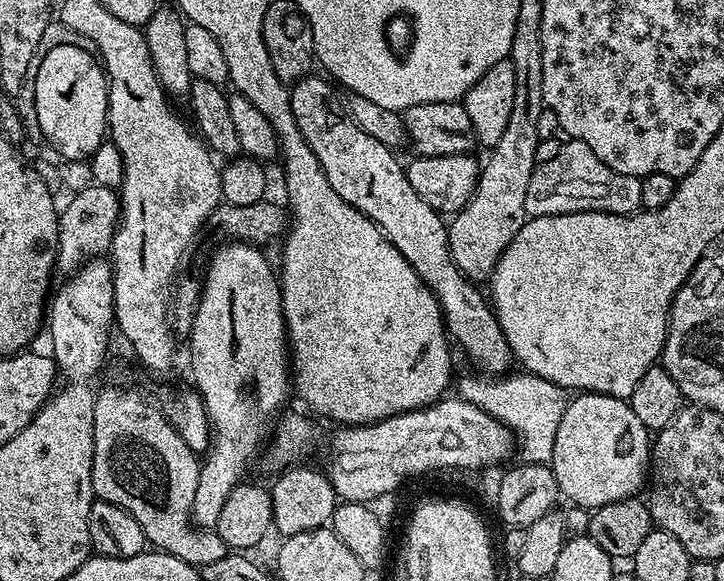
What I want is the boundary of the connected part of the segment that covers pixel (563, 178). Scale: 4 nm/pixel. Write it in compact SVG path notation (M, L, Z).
M569 139L561 143L558 154L550 158L550 162L542 162L536 165L530 178L530 186L526 186L526 214L533 216L557 216L558 214L570 214L571 212L609 212L615 216L631 216L640 208L642 198L641 177L630 174L618 174L586 146L586 142Z

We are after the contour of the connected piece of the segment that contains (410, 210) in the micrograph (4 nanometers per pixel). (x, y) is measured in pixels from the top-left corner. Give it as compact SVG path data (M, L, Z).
M309 74L291 85L290 106L294 122L298 122L302 138L314 150L314 158L318 158L330 186L334 186L334 194L379 224L384 237L410 262L425 286L436 293L447 331L460 339L469 358L480 367L477 369L492 378L511 373L513 352L485 293L483 296L476 289L479 287L458 270L448 249L445 217L414 194L405 165L396 161L397 153L378 142L378 138L370 138L349 116L345 101L339 100L332 89L333 81L316 75Z

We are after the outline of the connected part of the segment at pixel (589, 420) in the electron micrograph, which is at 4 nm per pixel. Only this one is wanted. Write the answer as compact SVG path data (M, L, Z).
M586 392L583 394L576 394L571 397L566 406L566 410L562 414L562 422L558 426L556 431L556 437L554 438L554 454L550 461L550 467L552 473L556 475L556 485L560 488L560 496L563 499L568 499L573 505L581 508L587 508L589 510L595 510L601 508L604 504L610 502L618 502L619 500L627 500L635 497L636 492L645 487L646 484L646 469L650 464L650 432L649 429L642 426L642 422L638 422L638 414L634 414L631 403L619 400L613 396L603 396L597 392Z

